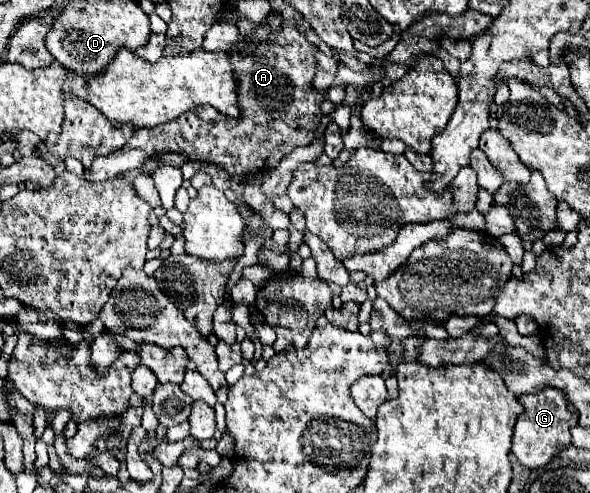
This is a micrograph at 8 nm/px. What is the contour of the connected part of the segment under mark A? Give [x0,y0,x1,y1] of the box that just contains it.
[82,16,324,182]

